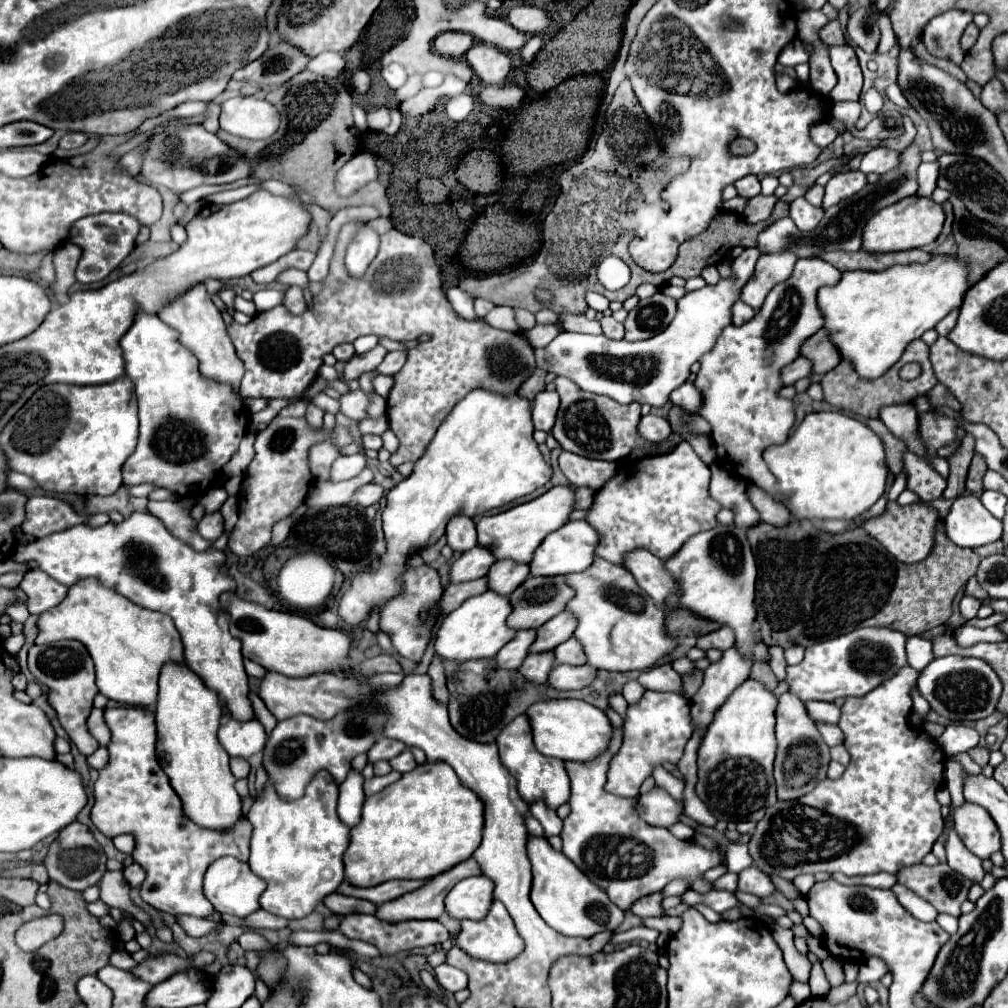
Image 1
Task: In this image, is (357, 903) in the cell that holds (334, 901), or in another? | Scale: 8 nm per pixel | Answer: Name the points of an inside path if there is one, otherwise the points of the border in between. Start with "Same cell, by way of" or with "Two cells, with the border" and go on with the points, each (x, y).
Same cell, by way of (345, 903)

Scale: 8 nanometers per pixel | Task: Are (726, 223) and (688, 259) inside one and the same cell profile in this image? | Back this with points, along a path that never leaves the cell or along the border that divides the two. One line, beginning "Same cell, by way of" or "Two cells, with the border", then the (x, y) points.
Same cell, by way of (706, 248)

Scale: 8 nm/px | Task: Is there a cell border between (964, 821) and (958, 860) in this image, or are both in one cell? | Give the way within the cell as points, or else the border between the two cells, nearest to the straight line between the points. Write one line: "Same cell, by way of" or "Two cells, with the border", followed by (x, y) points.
Two cells, with the border (952, 825), (957, 836), (963, 841), (963, 844), (973, 854), (981, 858), (982, 861)

